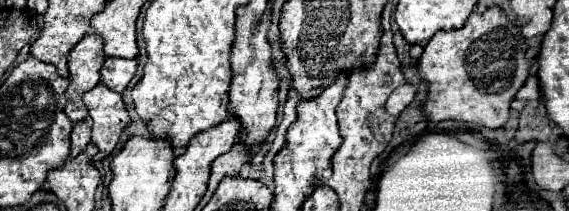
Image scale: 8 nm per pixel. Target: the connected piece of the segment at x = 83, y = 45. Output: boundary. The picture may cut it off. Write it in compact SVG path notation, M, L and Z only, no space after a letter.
M85 34L69 52L69 88L65 114L71 122L83 122L87 118L87 108L83 104L83 94L99 84L99 70L105 62L101 38L95 34Z

